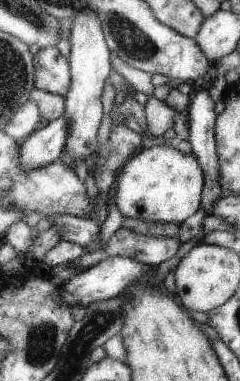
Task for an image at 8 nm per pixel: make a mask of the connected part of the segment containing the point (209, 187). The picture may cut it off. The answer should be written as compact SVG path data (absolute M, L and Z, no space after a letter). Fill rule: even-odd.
M201 90L190 98L186 110L188 127L186 141L189 142L191 152L200 161L201 168L204 170L205 182L201 195L201 208L205 215L211 215L213 203L224 196L218 181L219 163L214 139L214 120L218 108L219 106L211 102L207 96L207 90Z

